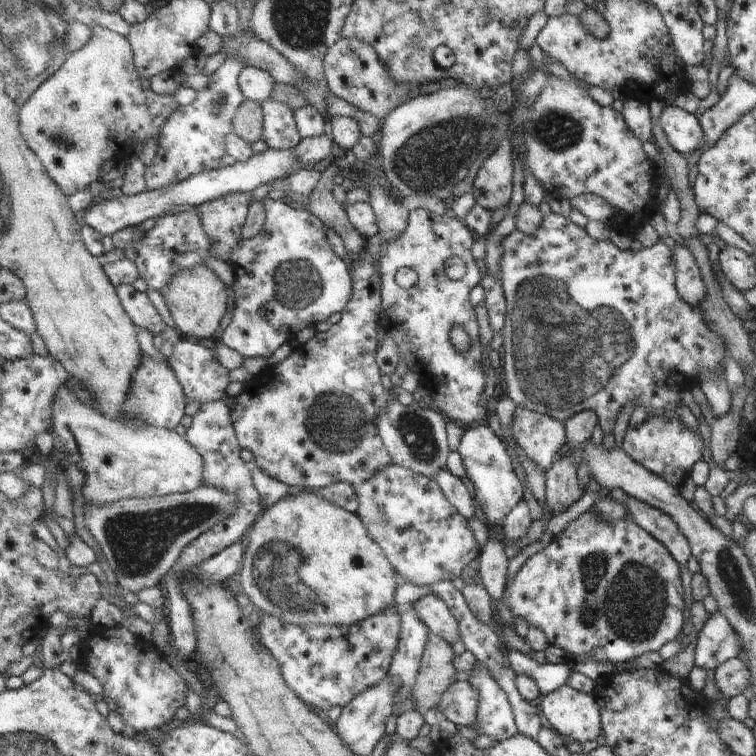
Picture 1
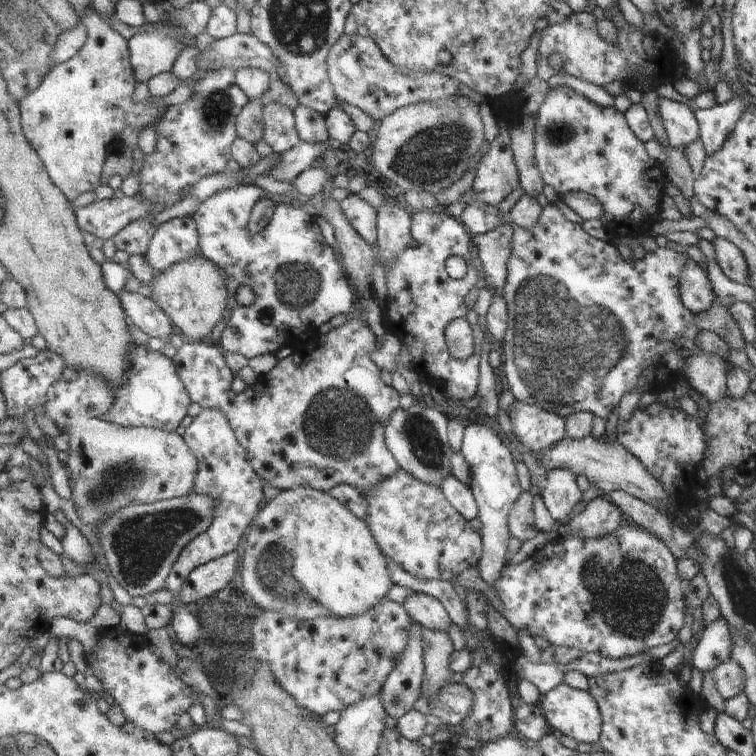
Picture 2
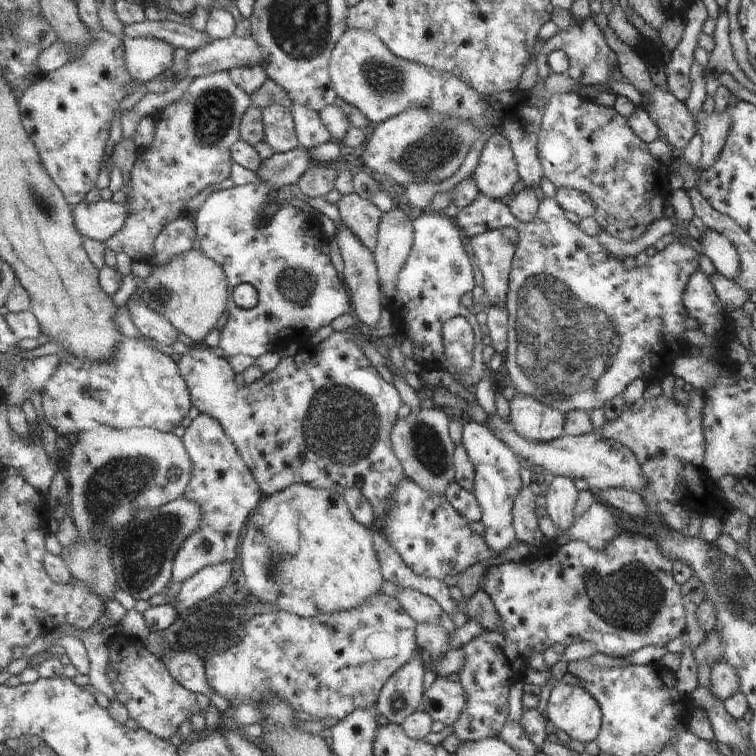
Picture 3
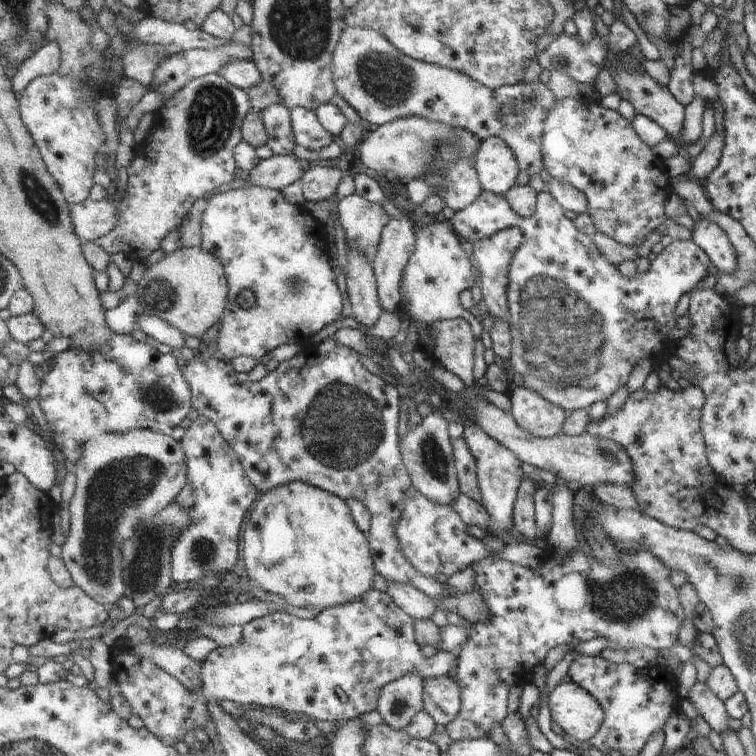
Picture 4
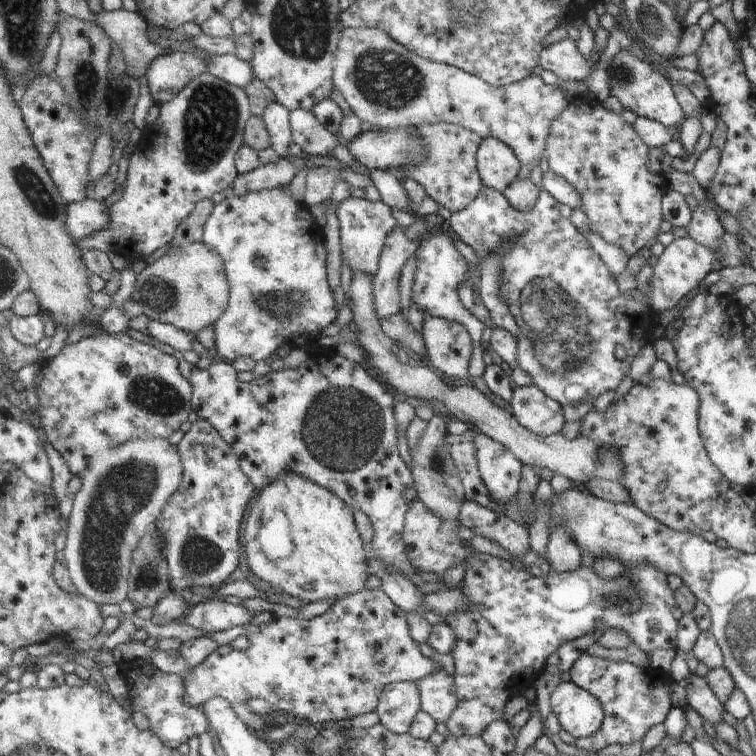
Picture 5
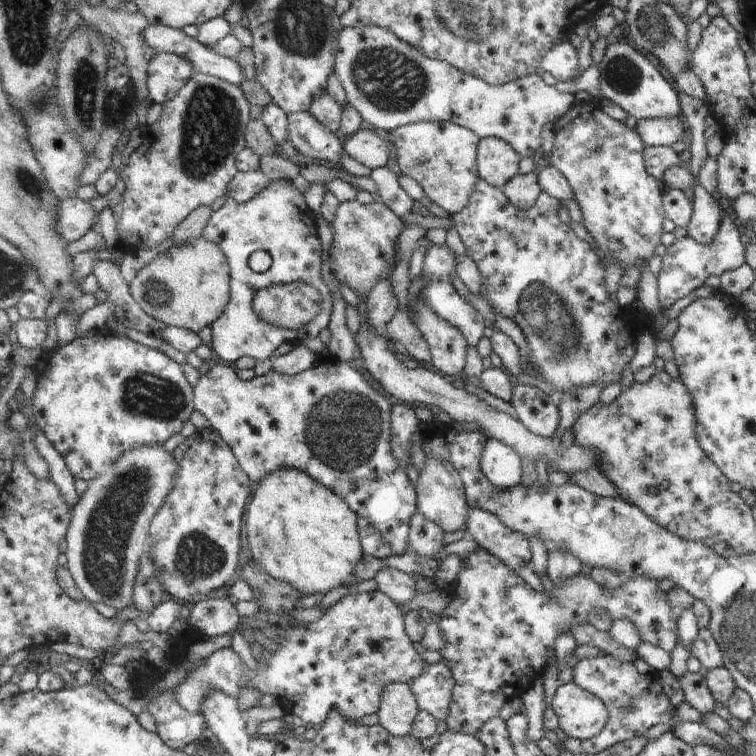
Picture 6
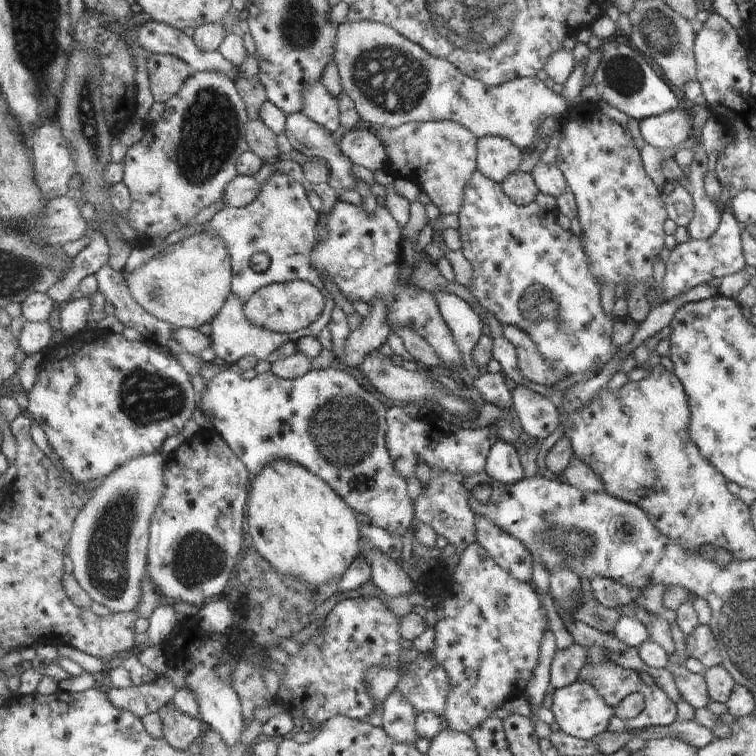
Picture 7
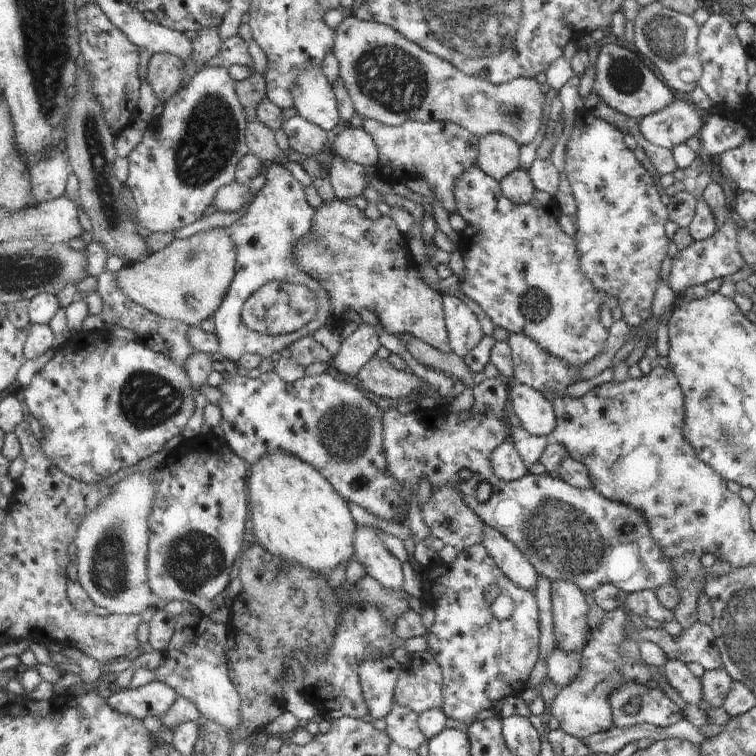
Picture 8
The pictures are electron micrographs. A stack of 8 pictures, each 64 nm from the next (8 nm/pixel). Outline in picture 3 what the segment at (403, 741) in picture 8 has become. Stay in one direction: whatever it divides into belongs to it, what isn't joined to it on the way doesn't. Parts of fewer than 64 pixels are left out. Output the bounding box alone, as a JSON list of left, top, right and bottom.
[376,649,425,726]

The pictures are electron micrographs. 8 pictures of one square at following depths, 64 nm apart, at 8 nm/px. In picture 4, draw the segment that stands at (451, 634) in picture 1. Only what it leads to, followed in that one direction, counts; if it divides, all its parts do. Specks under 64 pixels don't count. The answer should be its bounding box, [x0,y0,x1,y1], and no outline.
[387,582,437,620]

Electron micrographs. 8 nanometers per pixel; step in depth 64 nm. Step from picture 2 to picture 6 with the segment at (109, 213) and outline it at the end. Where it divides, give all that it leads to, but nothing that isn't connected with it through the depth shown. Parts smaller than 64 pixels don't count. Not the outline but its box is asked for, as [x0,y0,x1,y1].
[56,197,99,243]

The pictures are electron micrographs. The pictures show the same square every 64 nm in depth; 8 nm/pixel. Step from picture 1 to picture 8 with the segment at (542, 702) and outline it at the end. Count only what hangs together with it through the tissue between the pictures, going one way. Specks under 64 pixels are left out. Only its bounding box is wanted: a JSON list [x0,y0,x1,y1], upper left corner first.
[550,589,673,738]

